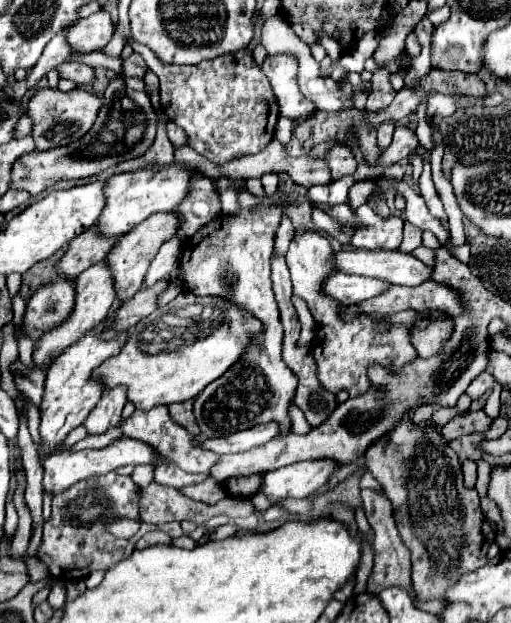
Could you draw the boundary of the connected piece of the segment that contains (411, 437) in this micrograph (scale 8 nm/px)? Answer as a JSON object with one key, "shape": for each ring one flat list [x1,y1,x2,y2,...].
{"shape":[[410,418,402,420,402,424,390,434,390,440,380,440,370,448,370,452,366,452,366,468,382,484,384,494,392,502,400,538,412,552,412,590,418,600,442,598,442,592,446,592,458,576,482,568,488,562,486,552,490,540,494,542,494,530,480,510,478,492,464,488,462,464,442,440,440,428,432,428,428,424,424,428,416,428]]}

